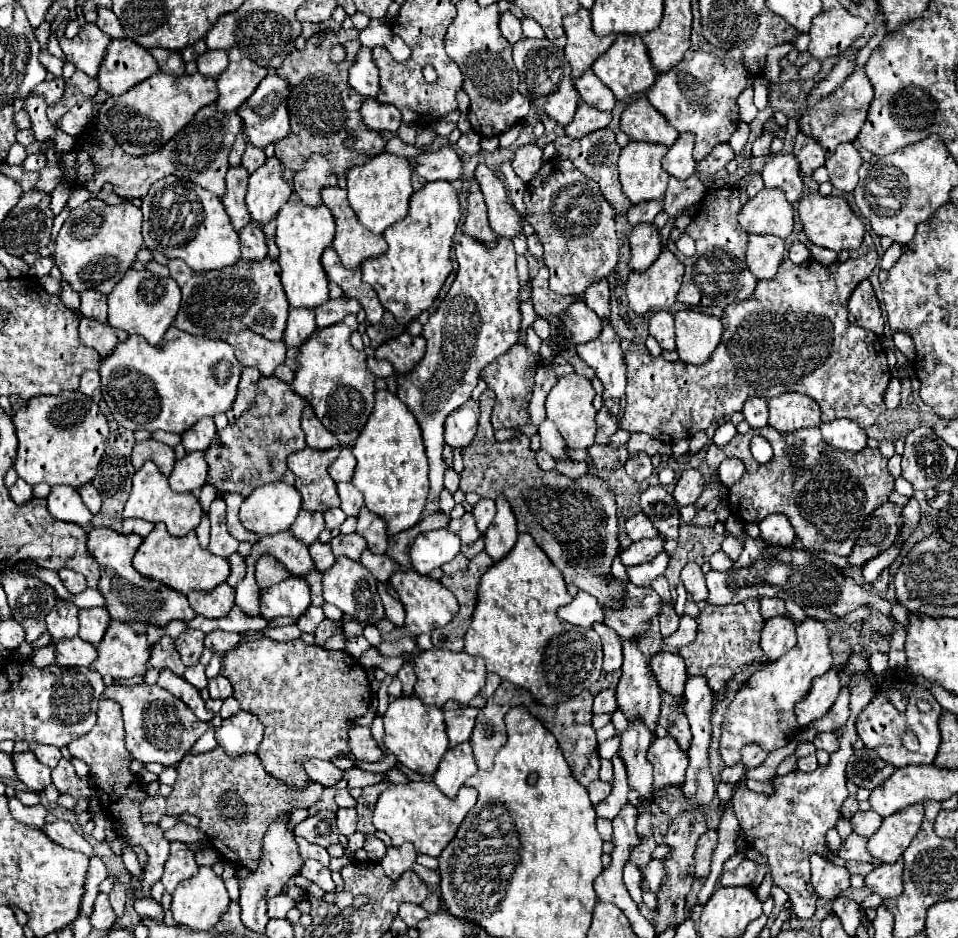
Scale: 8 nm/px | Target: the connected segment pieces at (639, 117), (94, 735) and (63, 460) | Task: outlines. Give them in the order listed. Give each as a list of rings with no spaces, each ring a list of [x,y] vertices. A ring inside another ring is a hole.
[[[646,97],[632,101],[624,109],[622,119],[620,119],[620,129],[632,141],[660,143],[660,145],[666,145],[666,147],[670,147],[680,135],[658,111],[652,109],[652,105]]]
[[[102,697],[100,707],[98,707],[98,721],[92,727],[92,731],[84,737],[78,737],[76,741],[72,741],[68,745],[68,751],[72,753],[72,757],[82,759],[90,765],[90,781],[94,783],[96,789],[96,797],[100,801],[102,813],[110,819],[114,819],[116,823],[122,825],[122,829],[118,829],[118,833],[126,833],[126,837],[130,839],[132,845],[140,845],[146,849],[148,853],[148,865],[144,869],[144,881],[142,881],[142,893],[144,897],[148,897],[150,887],[160,881],[162,877],[162,867],[170,855],[170,841],[164,839],[164,831],[156,825],[146,825],[140,819],[140,803],[144,801],[144,791],[140,787],[140,781],[134,773],[130,773],[128,765],[132,761],[132,755],[128,753],[126,745],[124,745],[124,727],[122,727],[122,711],[120,705],[112,699]]]
[[[80,391],[42,395],[30,399],[12,417],[18,435],[18,455],[14,469],[30,485],[48,483],[82,487],[94,479],[108,441],[108,421],[100,407]]]

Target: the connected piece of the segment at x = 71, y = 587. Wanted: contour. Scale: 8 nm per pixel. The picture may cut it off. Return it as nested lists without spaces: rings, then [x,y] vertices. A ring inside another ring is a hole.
[[[62,569],[62,571],[58,571],[58,575],[60,575],[64,587],[68,589],[68,593],[78,595],[78,593],[82,593],[86,589],[86,581],[84,581],[84,577],[80,573],[74,573],[70,569]]]

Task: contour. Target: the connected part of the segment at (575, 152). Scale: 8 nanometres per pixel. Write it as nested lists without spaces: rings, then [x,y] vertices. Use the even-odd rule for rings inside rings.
[[[602,129],[602,131],[594,131],[594,133],[588,133],[586,137],[582,139],[570,139],[568,135],[564,137],[558,137],[556,141],[556,155],[564,157],[564,159],[570,159],[574,163],[576,169],[580,169],[586,177],[594,179],[598,185],[600,185],[600,191],[602,195],[612,203],[612,207],[618,211],[618,213],[626,213],[628,207],[630,207],[630,201],[628,197],[622,193],[622,185],[620,185],[620,179],[618,179],[618,155],[620,155],[620,145],[616,143],[614,139],[614,131],[612,129]]]

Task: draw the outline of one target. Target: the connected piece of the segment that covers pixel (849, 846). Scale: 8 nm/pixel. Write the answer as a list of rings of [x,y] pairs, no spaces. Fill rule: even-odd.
[[[852,833],[838,849],[838,857],[844,861],[862,861],[862,863],[872,863],[872,855],[866,849],[866,839],[858,837]]]

